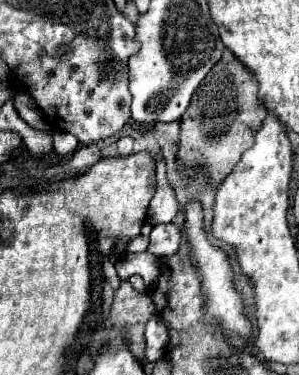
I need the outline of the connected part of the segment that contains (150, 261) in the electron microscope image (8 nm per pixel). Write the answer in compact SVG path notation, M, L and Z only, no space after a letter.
M149 252L127 254L125 260L121 260L117 264L117 274L123 280L133 276L133 274L139 274L145 280L145 286L153 288L155 282L159 280L159 258L149 254Z

